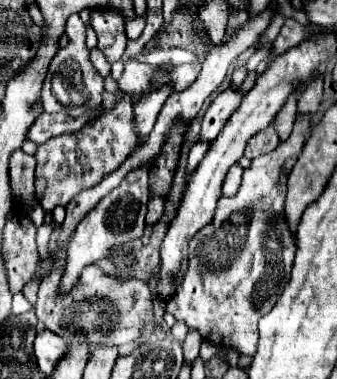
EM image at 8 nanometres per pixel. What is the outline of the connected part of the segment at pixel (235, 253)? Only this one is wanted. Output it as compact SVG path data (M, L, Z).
M299 115L295 127L287 141L281 141L275 151L253 159L251 167L245 169L239 191L233 197L221 197L215 209L215 217L205 225L189 245L189 269L177 285L175 295L167 301L165 311L175 319L185 321L191 329L199 329L203 341L219 347L233 347L243 355L253 357L257 353L257 321L265 315L279 297L283 285L289 281L289 269L293 265L295 241L293 233L285 221L285 193L287 193L287 173L283 171L285 161L301 153L303 143L309 135L309 115Z

